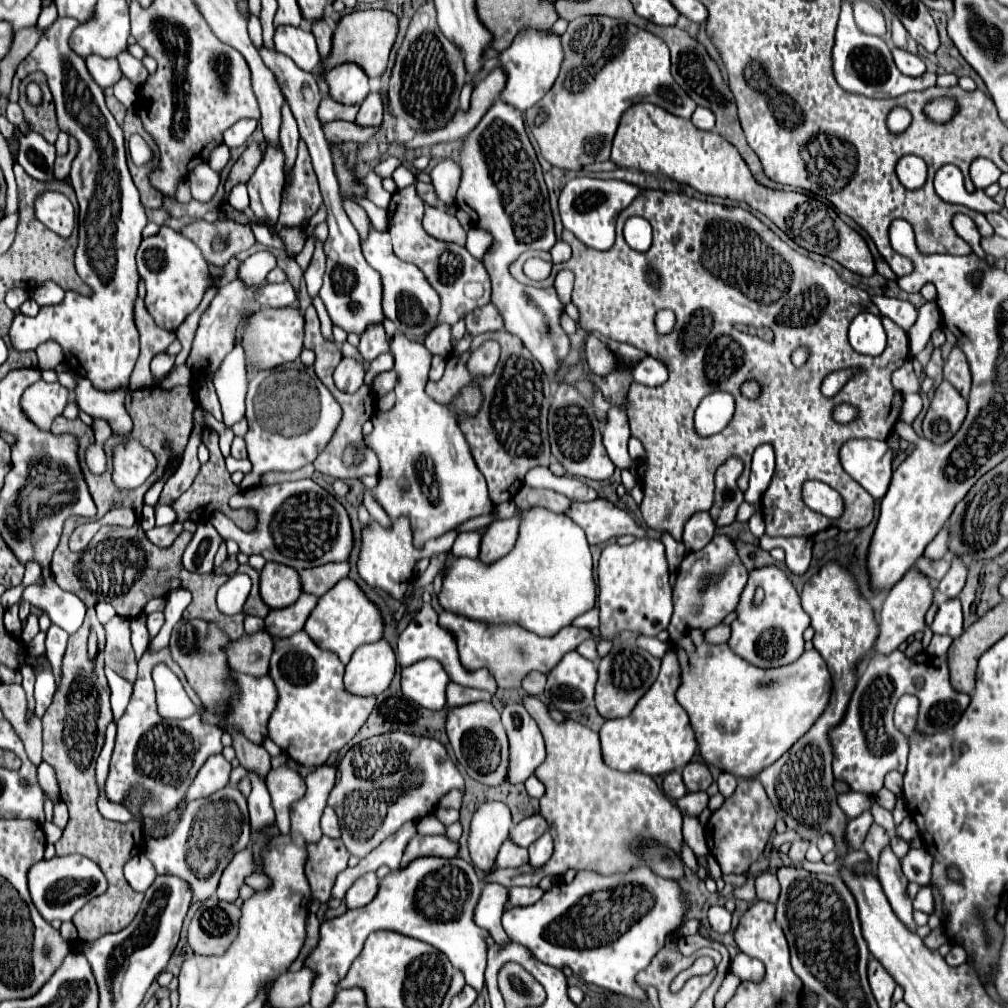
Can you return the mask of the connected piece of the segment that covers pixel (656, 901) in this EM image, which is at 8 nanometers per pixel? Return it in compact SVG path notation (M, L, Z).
M643 865L613 875L577 871L571 883L555 883L537 903L505 911L503 929L511 941L529 947L541 963L547 963L557 969L567 965L587 983L609 989L613 993L641 999L645 991L635 985L635 975L651 963L651 959L663 947L665 937L683 925L689 909L691 903L687 899L687 893L679 887L677 881L667 881Z

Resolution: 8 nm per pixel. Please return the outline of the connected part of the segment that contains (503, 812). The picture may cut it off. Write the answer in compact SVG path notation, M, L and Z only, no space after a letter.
M491 801L483 803L471 821L469 835L469 853L473 865L485 873L491 873L495 867L495 857L501 843L507 839L511 829L511 813L507 805Z

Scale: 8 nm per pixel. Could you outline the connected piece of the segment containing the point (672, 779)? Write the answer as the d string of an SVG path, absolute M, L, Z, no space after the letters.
M669 773L669 775L665 777L665 781L663 781L663 789L665 789L665 793L667 793L669 797L673 797L673 799L681 799L681 797L687 793L687 787L685 787L685 783L683 783L681 773Z

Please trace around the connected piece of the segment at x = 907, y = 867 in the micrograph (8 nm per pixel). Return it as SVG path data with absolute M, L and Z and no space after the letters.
M921 847L921 849L909 849L909 853L901 859L901 869L903 875L909 881L929 885L931 883L931 867L933 867L933 857Z

